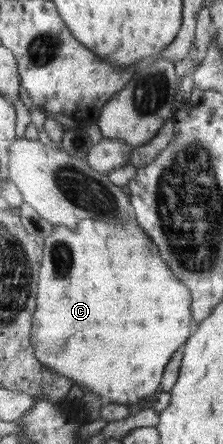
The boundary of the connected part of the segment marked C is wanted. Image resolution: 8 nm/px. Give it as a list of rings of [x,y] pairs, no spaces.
[[[129,218],[125,223],[122,221],[119,225],[108,223],[108,221],[85,219],[78,222],[76,229],[67,229],[63,225],[53,225],[51,233],[44,237],[44,240],[45,261],[43,261],[43,269],[41,269],[41,281],[39,281],[39,301],[37,301],[39,305],[37,305],[37,313],[35,313],[35,321],[33,321],[33,325],[37,325],[37,329],[32,329],[31,341],[37,359],[50,371],[68,377],[73,384],[101,395],[106,401],[117,405],[125,406],[128,403],[137,403],[139,399],[157,391],[157,385],[160,384],[165,364],[173,352],[185,343],[197,325],[190,314],[189,290],[173,275],[169,275],[169,269],[161,261],[157,249],[153,249],[153,243],[149,241],[149,237],[145,237],[141,233],[141,229],[137,227],[133,219]]]

